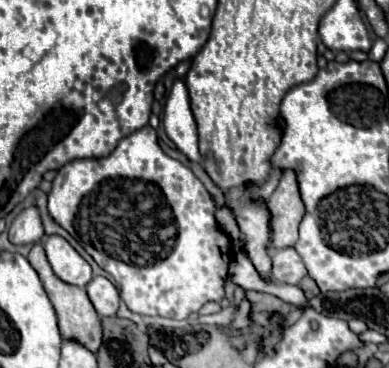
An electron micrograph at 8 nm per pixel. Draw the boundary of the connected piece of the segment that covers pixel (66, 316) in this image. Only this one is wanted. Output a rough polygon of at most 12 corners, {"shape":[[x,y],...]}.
{"shape":[[44,246],[28,262],[50,296],[58,328],[96,352],[102,324],[86,290],[52,272]]}

